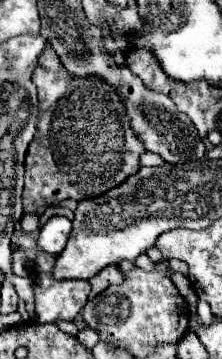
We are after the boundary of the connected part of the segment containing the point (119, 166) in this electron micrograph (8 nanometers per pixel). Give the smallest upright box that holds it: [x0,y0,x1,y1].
[24,46,144,214]

